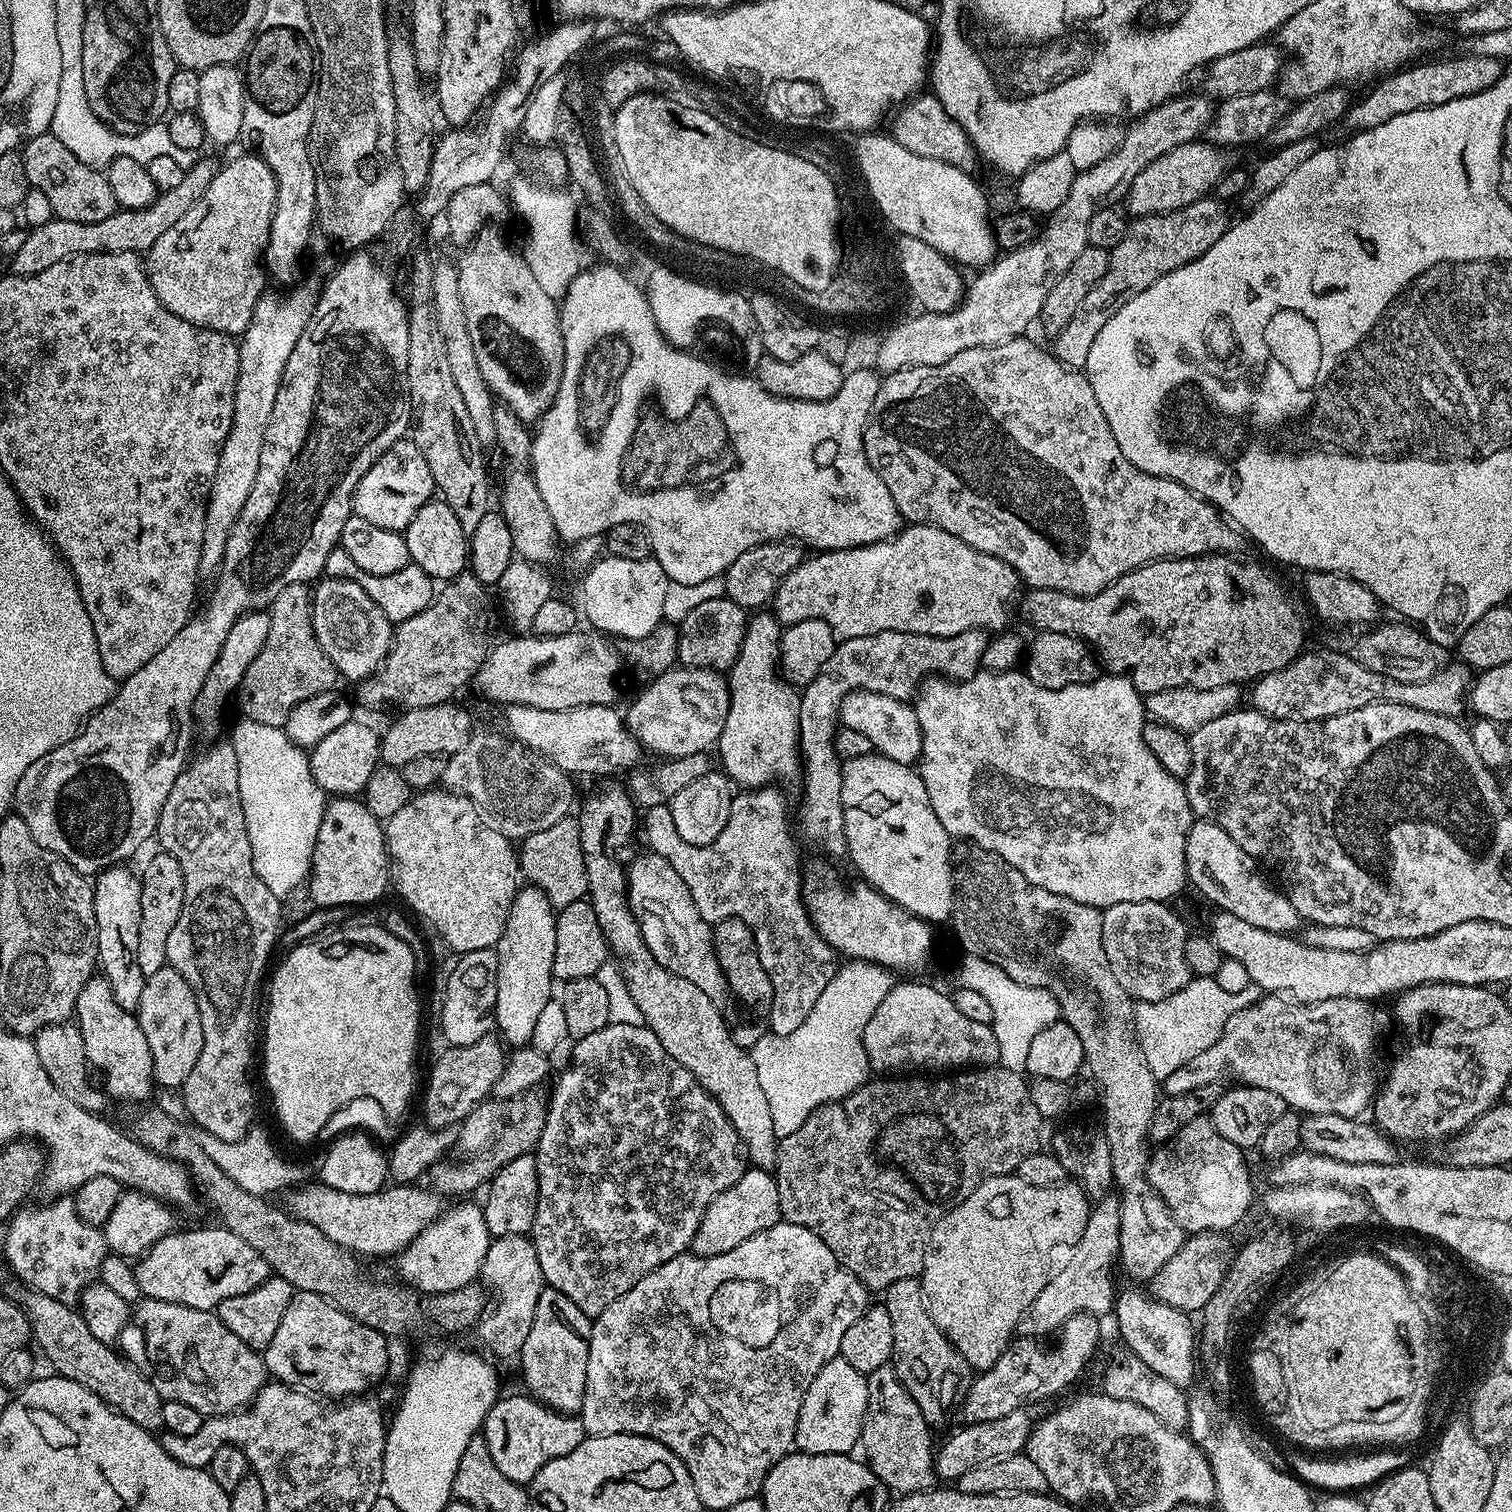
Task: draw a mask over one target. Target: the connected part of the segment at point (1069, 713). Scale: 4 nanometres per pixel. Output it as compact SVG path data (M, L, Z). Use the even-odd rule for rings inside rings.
M981 670L968 680L925 679L919 685L918 691L914 696L914 707L918 714L918 726L922 726L922 750L920 751L922 759L919 761L918 771L924 780L926 794L930 794L930 804L934 814L938 814L938 822L942 822L942 826L946 829L949 836L953 838L961 836L959 838L961 841L977 844L980 848L985 848L1002 858L1006 858L1006 862L1010 862L1010 866L1014 866L1014 870L1022 870L1022 874L1027 880L1034 882L1034 886L1042 886L1042 890L1050 890L1050 894L1062 894L1066 898L1074 898L1074 902L1093 904L1101 910L1114 906L1118 902L1168 902L1171 901L1171 896L1178 895L1183 888L1186 888L1188 884L1186 838L1194 819L1192 807L1188 801L1188 790L1181 780L1174 778L1166 770L1162 770L1162 762L1158 762L1158 758L1154 758L1154 753L1150 750L1150 746L1146 746L1146 742L1142 738L1142 730L1146 723L1144 696L1130 683L1128 677L1101 674L1098 679L1089 684L1075 684L1074 686L1059 688L1059 690L1050 690L1046 686L1038 686L1038 682L1030 679L1027 671L1024 670L1013 670L1010 672L985 672Z

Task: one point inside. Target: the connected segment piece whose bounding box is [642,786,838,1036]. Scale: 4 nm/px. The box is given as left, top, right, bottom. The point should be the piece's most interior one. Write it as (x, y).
(752, 872)

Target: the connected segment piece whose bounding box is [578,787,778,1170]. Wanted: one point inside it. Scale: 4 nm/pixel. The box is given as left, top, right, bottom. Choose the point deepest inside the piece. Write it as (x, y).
(690, 1026)

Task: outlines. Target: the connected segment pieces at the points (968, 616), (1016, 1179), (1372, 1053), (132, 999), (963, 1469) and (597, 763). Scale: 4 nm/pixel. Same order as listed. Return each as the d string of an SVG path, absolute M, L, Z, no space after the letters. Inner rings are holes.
M914 524L905 527L899 534L891 536L889 540L867 544L861 548L847 548L846 550L834 550L833 552L820 552L809 555L803 563L799 564L778 586L778 590L773 594L770 601L770 611L781 625L787 626L794 622L803 620L821 620L830 626L832 633L840 640L850 638L862 638L870 634L882 634L883 632L909 632L910 634L922 634L923 636L953 636L962 634L971 628L983 628L1000 634L1009 627L1008 619L1014 616L1014 605L1022 592L1022 581L1020 575L1013 570L1009 564L994 558L985 552L974 550L962 538L954 538L954 534L946 534L946 530L938 530L938 526L929 524Z
M1013 1174L983 1180L970 1198L949 1208L936 1223L924 1256L924 1297L930 1318L934 1318L938 1330L946 1334L973 1370L992 1368L1004 1349L1013 1343L1020 1327L1020 1317L1048 1285L1053 1267L1052 1251L1063 1244L1074 1246L1079 1242L1082 1230L1086 1230L1089 1211L1090 1198L1075 1182L1055 1184L1049 1188L1030 1186L1030 1182L1022 1182L1020 1176Z
M1264 994L1260 999L1252 1004L1247 1004L1242 1010L1238 1010L1228 1020L1224 1033L1210 1046L1210 1050L1202 1050L1202 1054L1197 1054L1195 1058L1190 1058L1183 1066L1178 1066L1174 1074L1170 1074L1162 1082L1162 1092L1164 1096L1177 1096L1178 1094L1190 1094L1202 1090L1202 1086L1211 1084L1223 1085L1224 1080L1228 1082L1241 1082L1243 1085L1254 1088L1265 1088L1278 1098L1284 1100L1289 1109L1295 1110L1301 1114L1342 1114L1343 1116L1363 1117L1369 1111L1370 1105L1378 1091L1378 1080L1372 1077L1372 1063L1376 1060L1376 1035L1380 1032L1380 1016L1372 1009L1373 1005L1366 1000L1358 998L1328 998L1326 1002L1314 1002L1313 1004L1297 1004L1289 1002L1276 994Z
M128 866L108 868L99 873L94 880L94 914L96 915L96 929L98 930L98 961L99 971L104 980L110 982L110 990L114 990L114 1002L122 1006L122 1010L135 1013L142 1002L142 986L145 976L138 967L138 926L142 923L142 886L140 876L132 873Z
M1022 1407L1014 1410L1014 1414L1006 1414L1006 1418L994 1418L994 1422L960 1426L941 1448L939 1445L935 1453L937 1477L944 1482L955 1482L962 1474L975 1470L977 1466L986 1466L986 1462L1021 1455L1034 1427L1034 1416L1028 1411L1027 1407Z
M509 704L503 712L504 724L508 727L507 735L516 743L538 753L566 773L581 772L584 776L608 776L611 772L624 774L637 767L641 763L640 755L642 755L640 742L628 731L625 717L621 713L619 716L616 710L615 707L606 704L591 704L570 710L538 710L534 706Z

